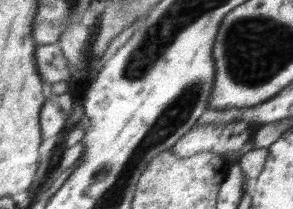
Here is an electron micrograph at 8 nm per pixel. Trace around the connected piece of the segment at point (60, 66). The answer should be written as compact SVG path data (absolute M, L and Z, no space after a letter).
M57 43L38 46L35 51L36 68L40 77L49 86L58 81L70 82L70 69Z

